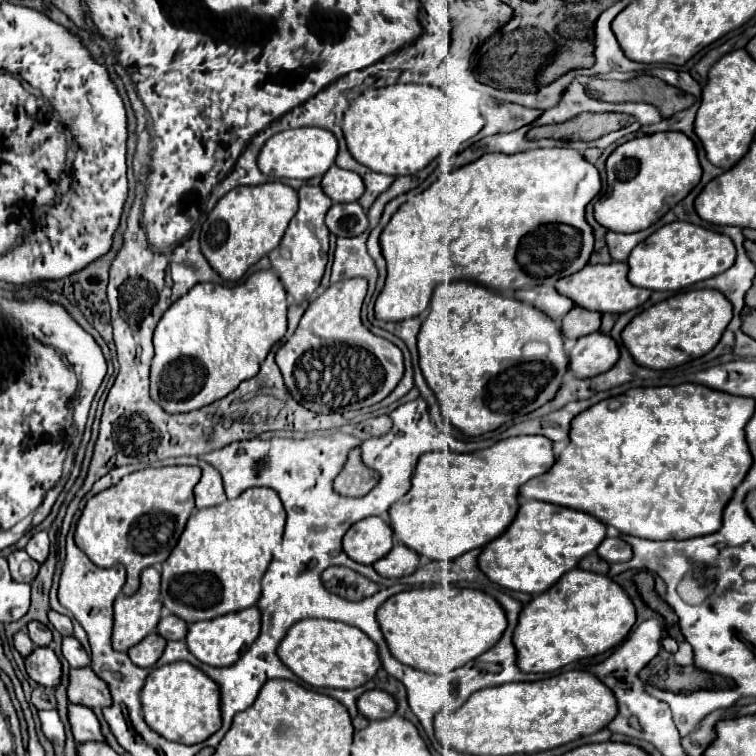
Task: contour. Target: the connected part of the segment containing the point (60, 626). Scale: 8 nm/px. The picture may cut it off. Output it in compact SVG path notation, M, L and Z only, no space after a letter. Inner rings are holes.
M49 611L49 621L53 623L53 627L63 635L63 637L71 637L73 635L73 623L69 617L61 615L61 613L55 613L55 611Z

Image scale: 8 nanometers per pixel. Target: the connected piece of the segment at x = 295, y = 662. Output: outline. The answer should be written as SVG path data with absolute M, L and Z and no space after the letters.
M303 619L295 623L279 645L283 663L311 687L355 689L371 681L381 669L377 645L357 627L341 621Z

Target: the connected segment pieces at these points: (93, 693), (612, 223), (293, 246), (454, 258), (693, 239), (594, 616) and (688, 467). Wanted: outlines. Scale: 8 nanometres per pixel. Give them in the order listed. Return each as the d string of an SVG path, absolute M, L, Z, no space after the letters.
M71 669L69 675L69 701L85 705L89 709L103 709L113 703L107 683L99 679L91 669Z
M665 131L643 135L619 145L607 159L607 193L595 203L595 219L603 227L617 233L635 233L657 223L673 205L683 201L689 191L701 181L703 169L695 143L681 131Z
M303 185L299 189L299 211L297 211L297 215L291 219L289 229L287 229L283 241L279 243L279 247L269 253L269 259L271 259L275 273L279 275L287 293L293 295L293 299L297 303L313 297L313 293L319 287L321 277L325 273L327 253L329 253L329 229L325 225L325 215L327 215L331 205L333 205L333 201L327 199L327 195L321 187Z
M535 149L535 151L523 151L515 155L503 155L503 153L487 153L475 163L469 163L465 167L459 167L451 173L441 175L429 189L419 193L415 199L409 199L399 207L399 211L391 217L385 231L381 233L381 249L383 257L387 261L387 281L381 291L381 295L375 301L375 317L383 321L403 321L421 315L431 301L431 295L439 283L447 281L473 281L485 287L491 287L495 291L517 291L523 287L535 287L535 285L553 285L557 279L569 277L583 269L593 253L593 229L585 221L585 207L589 201L601 191L601 177L593 163L589 163L579 151L575 149Z
M673 221L651 233L629 255L629 281L657 283L657 291L681 291L697 281L715 277L735 263L735 245L731 237L703 229L687 221Z
M573 569L555 587L533 597L519 615L513 631L517 665L525 673L553 673L567 663L593 657L617 647L635 625L637 615L629 595L611 577Z
M683 383L683 385L674 387L638 387L629 389L623 394L608 398L601 401L601 403L597 403L597 405L593 405L593 407L589 407L579 417L575 417L573 423L571 423L571 431L569 431L571 443L557 457L557 461L551 467L551 471L547 471L545 475L539 475L539 477L531 479L529 483L525 483L525 487L521 487L519 493L523 497L529 497L529 499L547 501L547 503L555 503L555 505L563 505L563 507L585 511L589 515L595 515L605 525L613 525L615 529L619 529L625 535L635 535L635 537L643 537L643 539L691 539L691 537L711 535L711 533L721 529L723 511L725 511L735 487L745 479L747 471L751 469L753 459L751 459L749 445L747 445L743 429L745 429L747 421L753 417L753 413L755 413L755 401L751 397L739 397L739 395L715 391L715 389L703 387L703 385Z

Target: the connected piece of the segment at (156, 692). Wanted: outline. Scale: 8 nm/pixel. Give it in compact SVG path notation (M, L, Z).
M187 661L157 667L143 687L143 717L165 739L185 745L203 743L221 729L221 689L209 675Z

